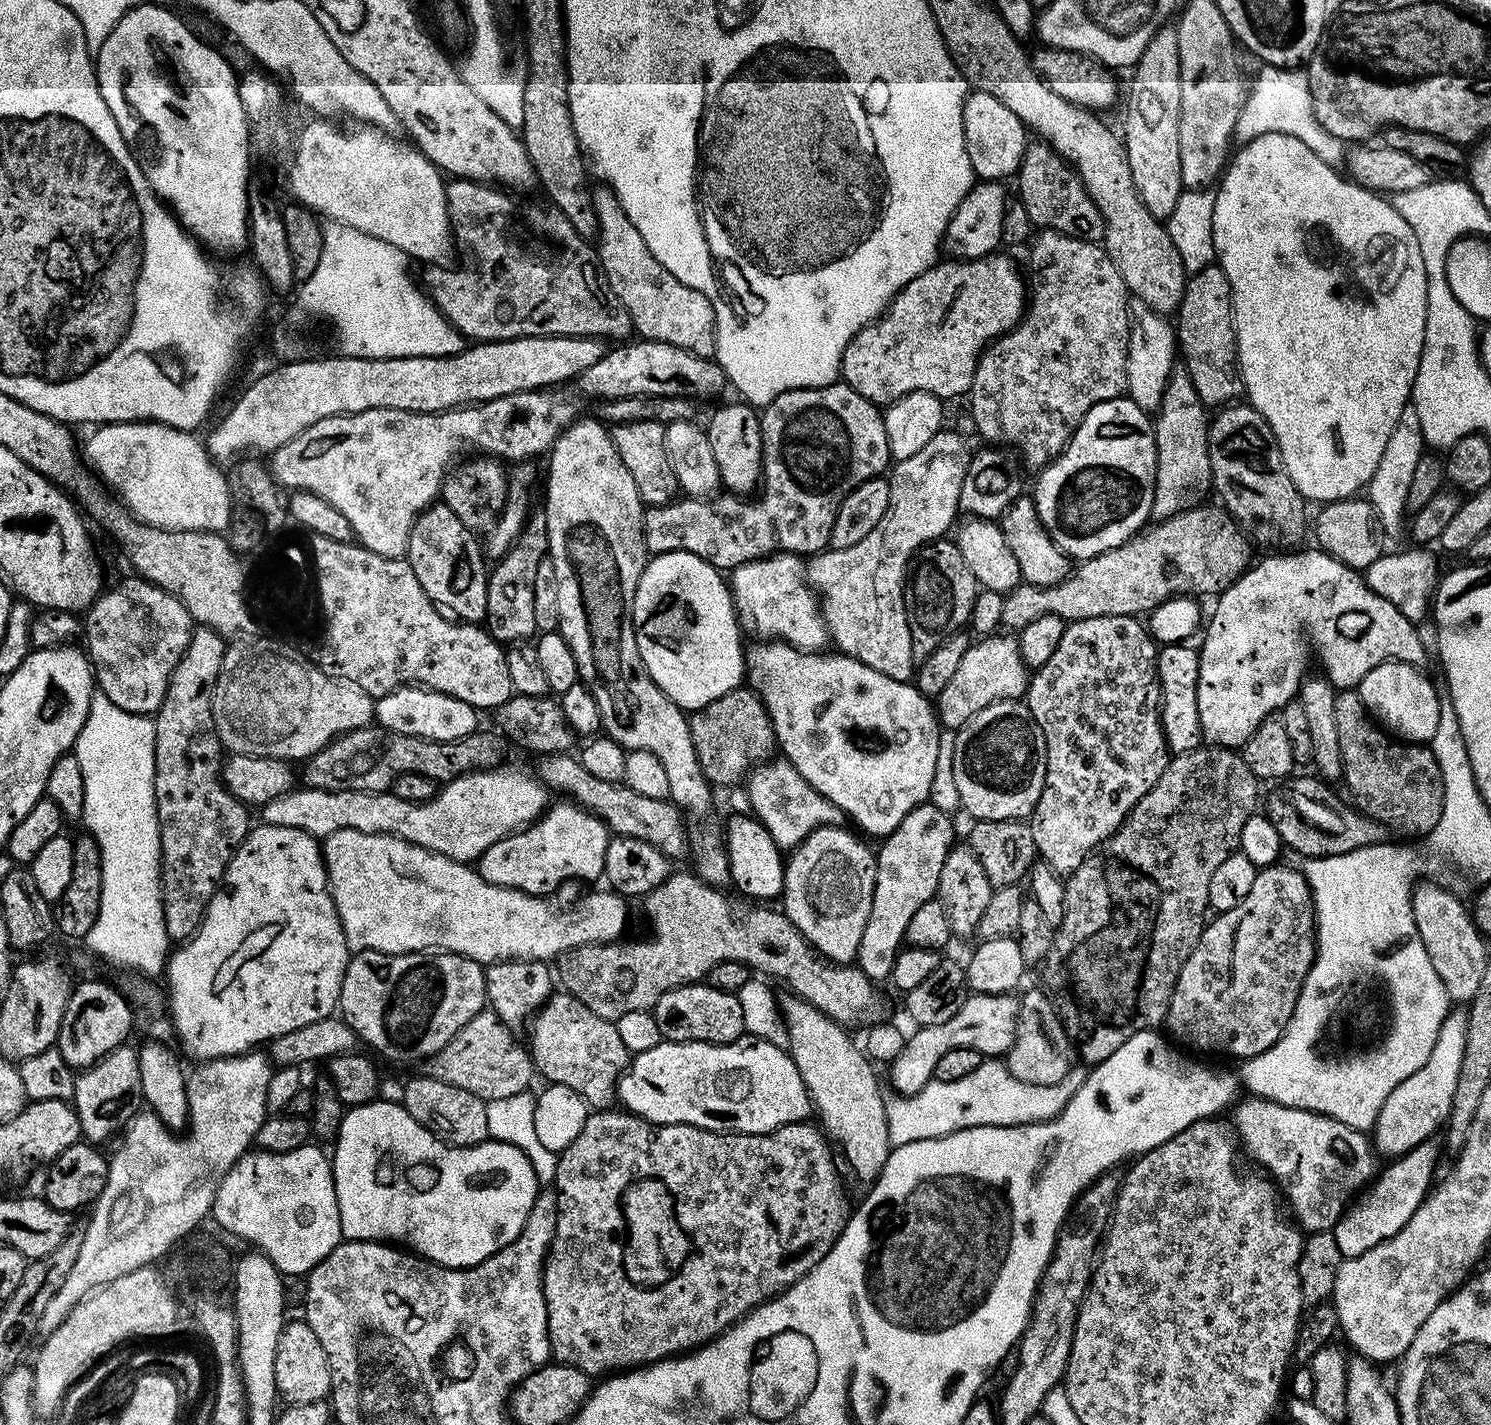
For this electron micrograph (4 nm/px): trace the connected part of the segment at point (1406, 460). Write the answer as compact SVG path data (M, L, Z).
M1410 406L1404 408L1394 430L1390 430L1386 450L1382 450L1382 462L1378 462L1378 470L1374 470L1372 481L1368 483L1366 489L1366 499L1374 506L1380 519L1381 529L1389 537L1398 535L1403 524L1405 527L1410 481L1414 479L1414 469L1418 466L1418 458L1425 455L1425 452L1422 422L1418 422L1418 414L1413 408Z

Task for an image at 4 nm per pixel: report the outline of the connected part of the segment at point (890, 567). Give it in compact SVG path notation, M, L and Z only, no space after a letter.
M948 431L934 434L911 458L895 461L892 476L887 477L890 506L886 506L882 522L858 546L825 550L806 564L806 579L822 601L831 641L843 655L853 656L878 670L878 674L886 674L886 678L908 682L914 676L912 639L904 605L910 561L924 545L941 539L947 533L944 531L957 523L960 512L962 482L973 453L968 452L967 442L958 433Z

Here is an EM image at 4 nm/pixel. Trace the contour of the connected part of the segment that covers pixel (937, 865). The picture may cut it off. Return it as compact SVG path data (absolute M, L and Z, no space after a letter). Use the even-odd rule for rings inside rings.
M933 802L919 804L889 836L875 853L876 885L870 906L870 918L866 930L862 930L862 942L858 946L855 963L873 982L887 981L892 974L898 949L905 943L906 926L914 918L914 910L936 896L938 877L942 866L957 843L956 828L952 820Z

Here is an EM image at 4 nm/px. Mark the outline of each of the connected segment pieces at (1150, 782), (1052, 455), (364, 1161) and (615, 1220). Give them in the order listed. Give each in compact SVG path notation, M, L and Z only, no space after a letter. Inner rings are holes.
M1108 616L1086 618L1085 620L1071 621L1062 634L1062 642L1058 642L1058 650L1050 654L1050 662L1041 668L1035 669L1031 677L1026 703L1034 718L1042 728L1046 738L1048 757L1046 758L1046 782L1042 786L1042 798L1038 798L1038 806L1030 817L1032 826L1032 846L1035 855L1043 863L1048 864L1052 871L1061 878L1067 878L1082 866L1086 857L1092 855L1108 837L1114 835L1122 826L1122 822L1130 814L1130 810L1141 800L1145 794L1162 778L1162 770L1166 770L1170 759L1168 739L1164 736L1164 727L1160 725L1160 682L1156 679L1156 658L1158 644L1150 635L1149 629L1139 624L1141 622L1133 616Z
M1040 230L1035 233L1028 250L1028 268L1030 271L1036 272L1036 277L1030 280L1030 303L1027 305L1024 315L1021 316L1019 324L1011 328L1009 332L999 336L997 340L992 341L981 352L980 361L977 362L976 369L974 370L972 390L967 400L969 399L968 404L972 407L972 420L976 423L977 434L982 439L988 440L984 442L992 446L1015 446L1018 449L1018 455L1021 461L1027 467L1029 464L1033 470L1039 470L1045 464L1051 464L1064 451L1065 446L1070 442L1070 438L1076 433L1076 428L1082 422L1082 418L1086 418L1086 414L1091 408L1098 406L1098 402L1118 400L1125 395L1128 387L1126 358L1128 357L1130 293L1128 287L1122 282L1122 278L1118 274L1114 262L1110 262L1108 253L1104 251L1099 243L1070 238L1061 232Z
M379 1098L371 1104L358 1104L349 1107L345 1111L341 1122L340 1131L334 1139L336 1149L331 1149L332 1177L336 1183L336 1197L338 1198L338 1210L340 1211L340 1234L344 1240L379 1240L391 1242L396 1246L403 1246L411 1250L415 1255L423 1256L438 1264L442 1268L473 1268L486 1258L490 1258L498 1250L502 1250L514 1238L518 1238L520 1231L524 1229L526 1218L530 1214L530 1206L534 1206L534 1198L538 1191L538 1181L534 1174L534 1166L530 1166L530 1158L518 1150L518 1146L510 1146L501 1140L487 1138L480 1144L469 1148L458 1148L455 1144L446 1144L440 1137L435 1136L430 1130L426 1130L404 1109L403 1103Z
M624 1110L612 1111L593 1111L593 1116L586 1117L581 1128L579 1125L570 1146L559 1153L554 1181L558 1222L552 1232L548 1257L544 1259L544 1297L552 1356L559 1363L582 1370L590 1378L655 1364L657 1360L687 1354L715 1339L753 1308L802 1279L832 1249L850 1215L844 1184L832 1157L833 1145L815 1123L787 1124L761 1136L742 1136L739 1132L711 1132L689 1124L652 1124Z

